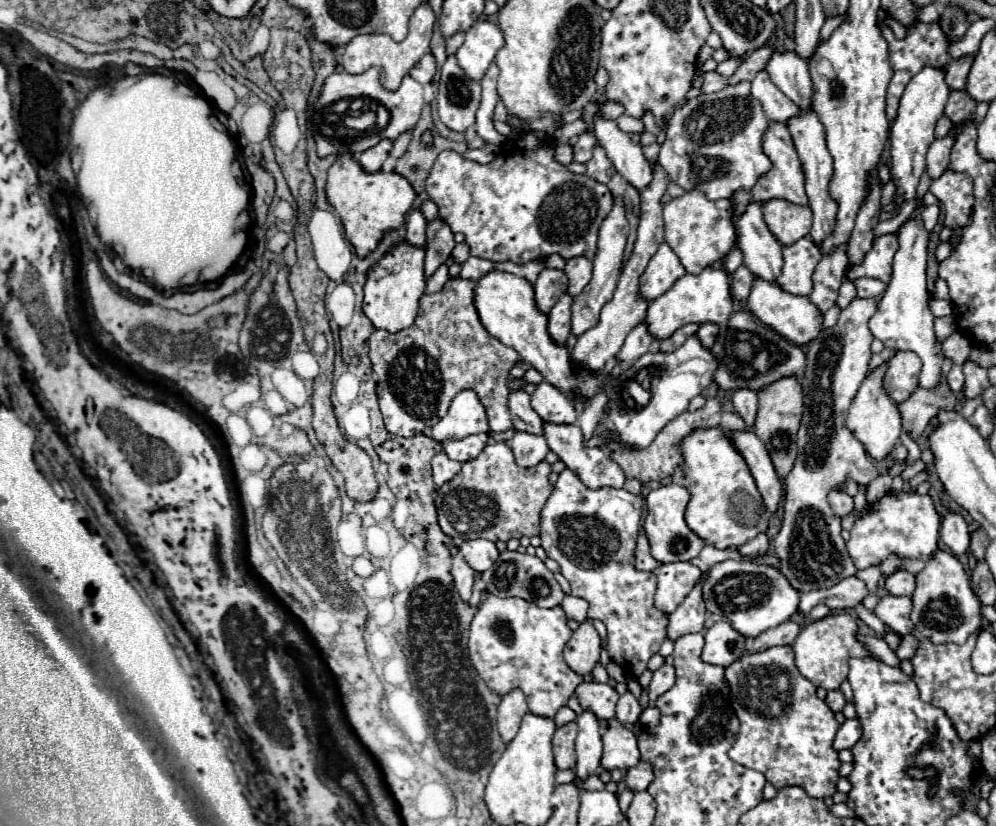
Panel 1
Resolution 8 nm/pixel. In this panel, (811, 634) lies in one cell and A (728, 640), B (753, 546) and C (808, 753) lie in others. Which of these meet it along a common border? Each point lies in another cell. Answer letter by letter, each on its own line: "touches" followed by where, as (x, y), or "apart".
A: apart
B: apart
C: touches (798, 670)

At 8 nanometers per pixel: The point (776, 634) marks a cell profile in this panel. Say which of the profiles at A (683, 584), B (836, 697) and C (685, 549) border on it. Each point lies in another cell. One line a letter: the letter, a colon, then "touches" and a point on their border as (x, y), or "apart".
A: apart
B: apart
C: apart

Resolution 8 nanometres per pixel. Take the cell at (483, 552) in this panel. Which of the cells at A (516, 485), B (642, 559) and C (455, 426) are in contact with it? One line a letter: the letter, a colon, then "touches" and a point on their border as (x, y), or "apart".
A: touches (477, 538)
B: apart
C: apart

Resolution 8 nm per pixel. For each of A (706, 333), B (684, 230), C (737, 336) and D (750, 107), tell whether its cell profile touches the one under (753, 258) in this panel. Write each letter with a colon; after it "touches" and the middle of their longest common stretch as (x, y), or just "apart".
A: apart
B: touches (731, 221)
C: apart
D: touches (738, 204)

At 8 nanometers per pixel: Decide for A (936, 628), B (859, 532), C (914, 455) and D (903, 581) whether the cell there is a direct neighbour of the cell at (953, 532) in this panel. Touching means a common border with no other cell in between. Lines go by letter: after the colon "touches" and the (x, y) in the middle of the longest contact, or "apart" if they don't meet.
A: touches (950, 551)
B: touches (938, 531)
C: apart
D: apart

